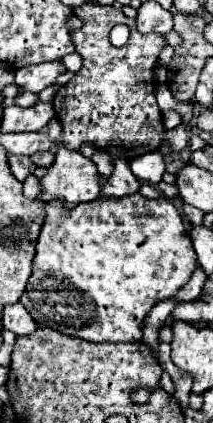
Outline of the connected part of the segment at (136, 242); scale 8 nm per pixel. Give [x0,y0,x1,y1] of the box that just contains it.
[21,193,197,343]

